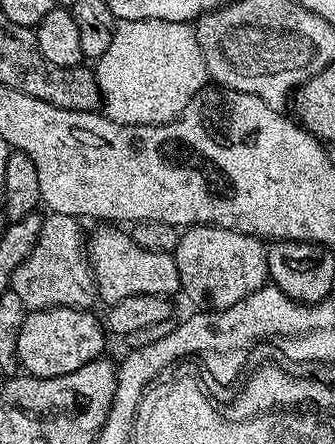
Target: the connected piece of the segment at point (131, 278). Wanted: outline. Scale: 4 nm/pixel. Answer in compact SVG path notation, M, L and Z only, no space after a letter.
M103 224L98 228L100 230L89 238L89 257L95 289L104 303L125 300L125 296L175 296L180 293L174 254L149 252L149 248L139 247L130 233L118 225Z

